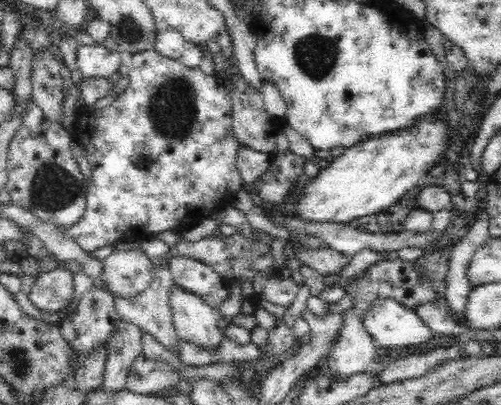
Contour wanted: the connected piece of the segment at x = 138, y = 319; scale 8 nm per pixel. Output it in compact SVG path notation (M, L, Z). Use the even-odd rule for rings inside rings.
M168 256L162 259L160 266L155 269L155 276L148 289L145 289L135 298L114 296L115 308L124 321L135 323L141 331L152 334L169 353L180 359L179 337L173 324L173 315L170 309L171 287L174 280L168 266Z

